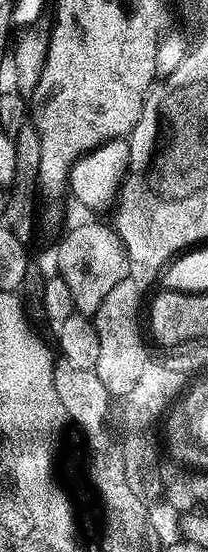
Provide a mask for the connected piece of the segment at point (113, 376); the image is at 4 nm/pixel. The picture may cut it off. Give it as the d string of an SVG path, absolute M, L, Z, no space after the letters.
M126 277L119 281L119 285L115 285L115 289L111 289L111 293L107 293L107 297L103 297L103 305L99 305L99 309L91 317L92 325L98 333L119 331L115 335L100 338L100 353L97 354L96 365L93 368L94 375L106 391L115 397L127 397L131 394L149 362L145 347L134 331L140 311L142 314L141 287L132 277Z

